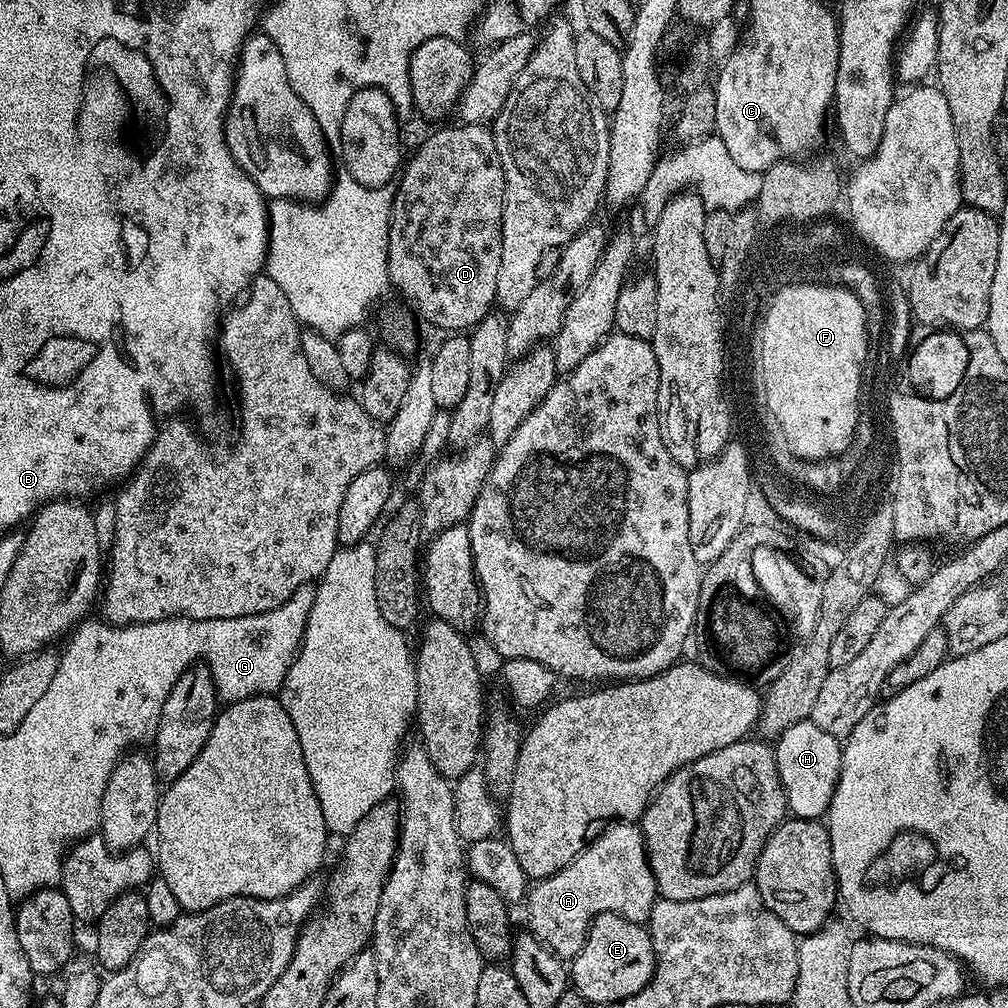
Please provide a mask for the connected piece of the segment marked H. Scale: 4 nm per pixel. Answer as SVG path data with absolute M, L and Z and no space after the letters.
M807 719L787 728L775 741L774 747L788 812L798 820L820 820L828 811L840 777L841 741Z

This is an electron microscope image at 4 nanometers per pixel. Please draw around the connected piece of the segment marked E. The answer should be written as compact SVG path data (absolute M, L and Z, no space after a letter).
M598 914L584 937L582 950L570 961L571 987L589 1005L606 1006L638 994L656 969L652 939L644 924L635 924L618 914Z

